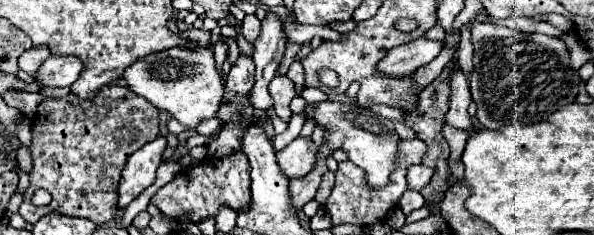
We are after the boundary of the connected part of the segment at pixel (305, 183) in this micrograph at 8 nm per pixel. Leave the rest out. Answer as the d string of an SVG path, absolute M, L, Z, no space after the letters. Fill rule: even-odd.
M324 144L324 146L322 146L322 156L316 160L316 168L314 168L308 176L290 182L288 190L290 190L292 208L296 210L296 214L300 214L302 208L304 208L304 204L314 198L314 194L316 194L316 190L318 190L318 186L320 186L322 174L328 170L328 168L326 168L326 158L328 158L330 154L332 154L332 150Z

